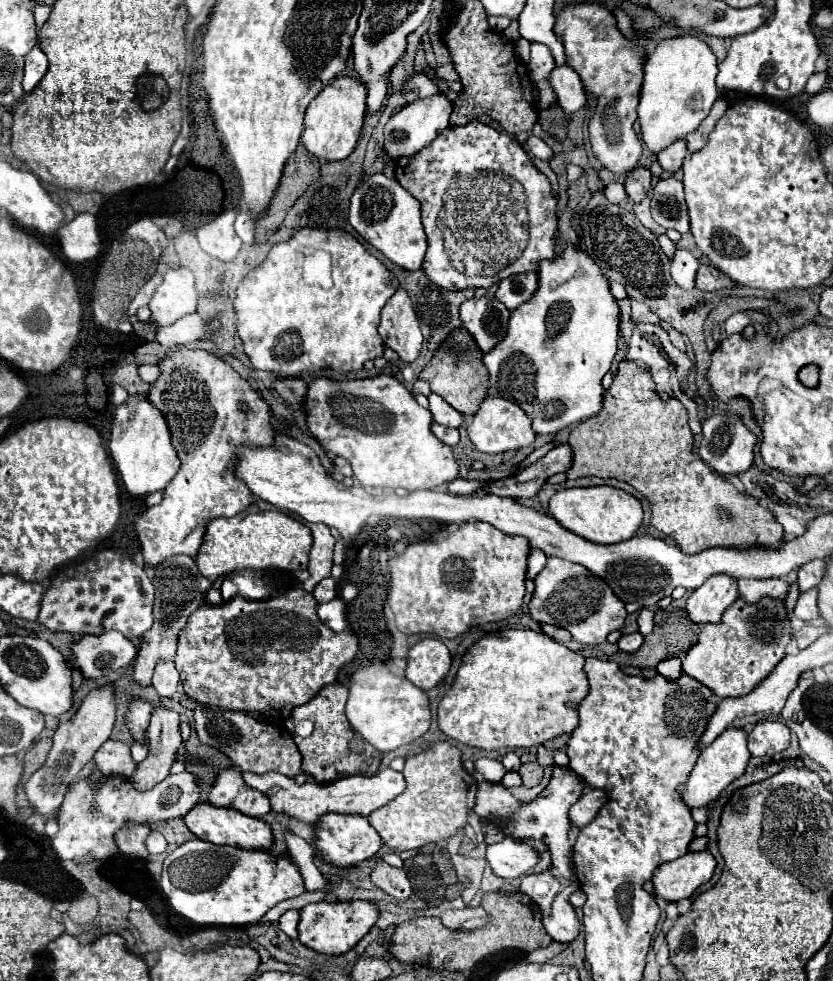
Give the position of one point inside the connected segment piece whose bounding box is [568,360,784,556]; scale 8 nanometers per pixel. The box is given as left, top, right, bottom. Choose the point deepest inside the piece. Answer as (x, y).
(636, 437)

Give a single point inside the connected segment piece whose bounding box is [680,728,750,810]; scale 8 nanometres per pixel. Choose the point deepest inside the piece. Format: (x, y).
(722, 762)

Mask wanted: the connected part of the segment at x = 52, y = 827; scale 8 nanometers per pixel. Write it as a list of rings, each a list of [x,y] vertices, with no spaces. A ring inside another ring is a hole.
[[[102,686],[94,688],[78,708],[72,720],[58,726],[54,734],[54,744],[50,748],[50,754],[42,768],[38,768],[28,782],[24,784],[26,798],[34,810],[34,814],[40,814],[46,818],[46,836],[54,836],[58,832],[56,824],[56,812],[60,810],[60,804],[64,800],[64,792],[70,786],[70,782],[76,778],[76,774],[94,758],[94,752],[110,738],[110,732],[114,728],[116,720],[116,702],[114,702],[114,688]]]

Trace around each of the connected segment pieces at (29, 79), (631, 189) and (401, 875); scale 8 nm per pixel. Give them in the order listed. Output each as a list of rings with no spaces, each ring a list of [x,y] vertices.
[[[36,44],[28,54],[26,54],[26,68],[24,68],[24,92],[32,92],[34,86],[40,82],[40,78],[48,70],[48,58],[42,52],[40,44]]]
[[[638,166],[634,172],[630,172],[626,176],[626,182],[624,182],[626,194],[630,196],[630,200],[634,204],[638,204],[638,202],[642,202],[646,198],[648,190],[650,190],[650,184],[652,184],[652,174],[644,166]]]
[[[376,860],[376,866],[372,870],[372,882],[394,900],[410,900],[412,896],[412,886],[406,872],[402,868],[386,864],[384,860]]]

